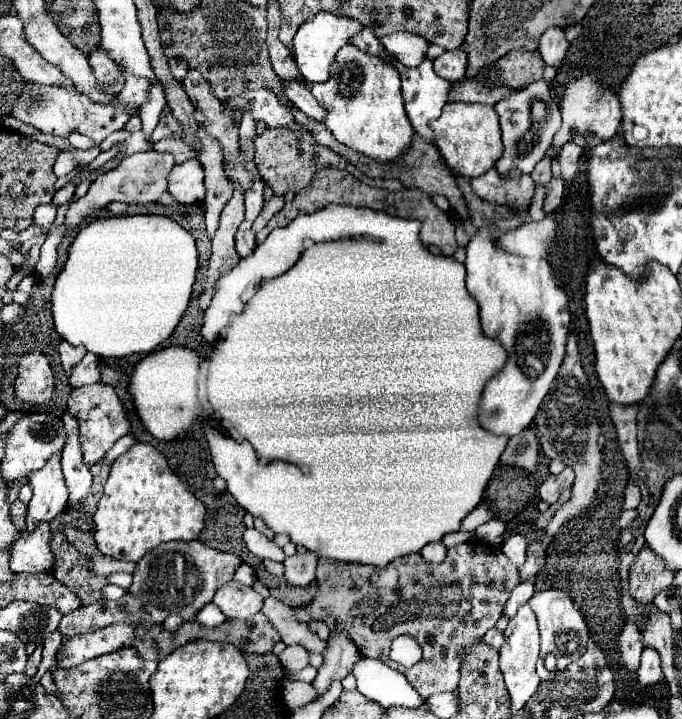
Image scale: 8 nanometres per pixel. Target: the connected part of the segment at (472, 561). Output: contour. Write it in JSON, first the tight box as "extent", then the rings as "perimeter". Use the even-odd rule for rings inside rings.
{"extent":[294,543,520,699],"perimeter":[[[484,543],[452,547],[448,549],[448,557],[438,565],[426,563],[420,553],[414,553],[392,561],[388,567],[364,567],[360,563],[340,563],[320,557],[316,577],[318,595],[310,605],[294,609],[296,617],[302,623],[310,623],[322,619],[322,613],[326,611],[332,613],[336,621],[340,619],[364,657],[380,659],[404,673],[424,699],[436,693],[456,691],[462,657],[466,655],[466,649],[478,643],[500,619],[512,589],[520,583],[518,567],[514,567],[504,553]],[[390,571],[396,577],[392,581],[386,579]],[[376,619],[386,621],[388,627],[372,631]],[[402,633],[414,635],[424,649],[424,659],[408,669],[388,657],[392,639]]]}

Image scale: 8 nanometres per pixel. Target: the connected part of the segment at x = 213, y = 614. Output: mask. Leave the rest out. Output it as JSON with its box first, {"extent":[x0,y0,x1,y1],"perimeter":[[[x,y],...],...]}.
{"extent":[196,603,226,627],"perimeter":[[[214,603],[204,605],[204,607],[196,613],[196,621],[202,623],[202,625],[206,625],[206,627],[218,627],[218,625],[222,625],[224,619],[226,619],[224,613],[222,613]]]}

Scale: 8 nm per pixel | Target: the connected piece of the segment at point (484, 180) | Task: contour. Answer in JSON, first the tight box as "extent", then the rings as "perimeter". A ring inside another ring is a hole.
{"extent":[472,169,536,211],"perimeter":[[[496,169],[472,179],[472,189],[486,201],[506,205],[516,211],[528,211],[536,193],[536,183],[530,175],[522,175],[518,181],[504,179]]]}

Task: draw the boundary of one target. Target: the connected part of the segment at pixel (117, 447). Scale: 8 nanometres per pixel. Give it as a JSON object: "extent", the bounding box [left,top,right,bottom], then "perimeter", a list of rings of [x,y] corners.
{"extent":[100,435,136,463],"perimeter":[[[126,435],[126,437],[122,437],[122,439],[118,439],[116,443],[114,443],[114,447],[106,453],[106,457],[102,457],[102,461],[100,463],[112,463],[116,457],[120,457],[130,445],[134,445],[136,443],[136,439],[134,437],[130,437],[130,435]]]}

